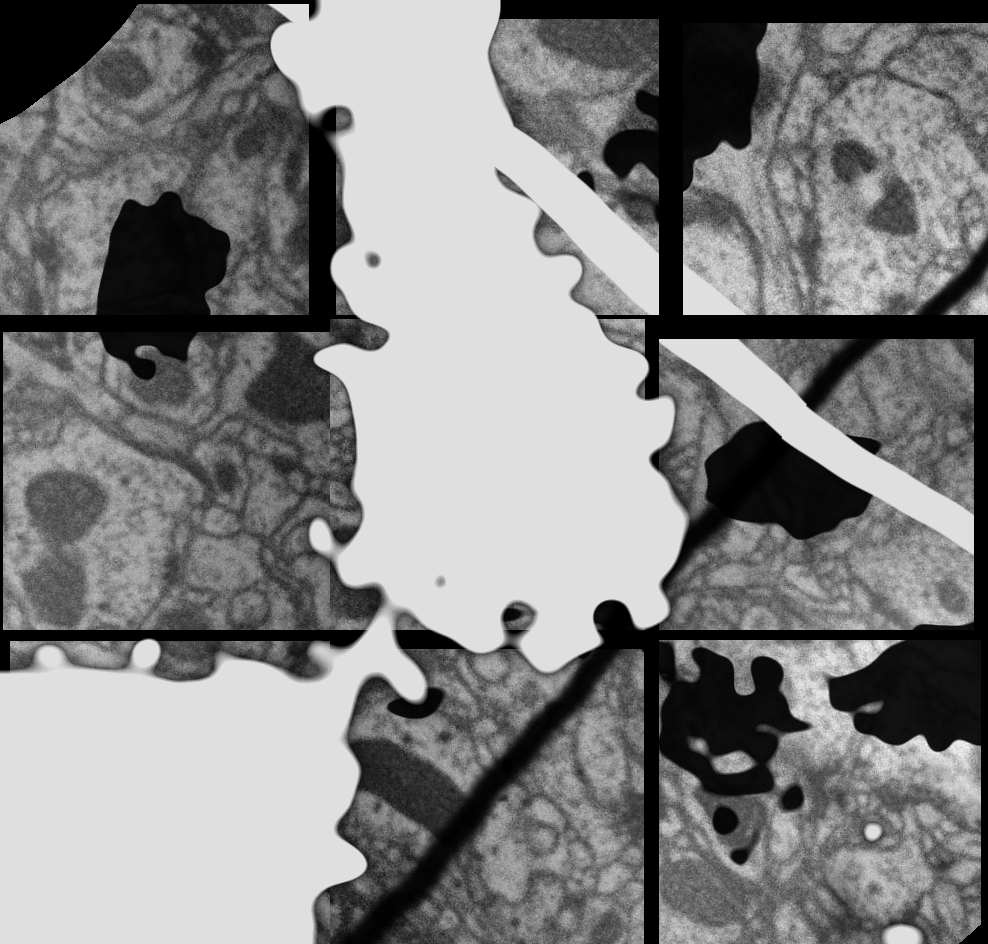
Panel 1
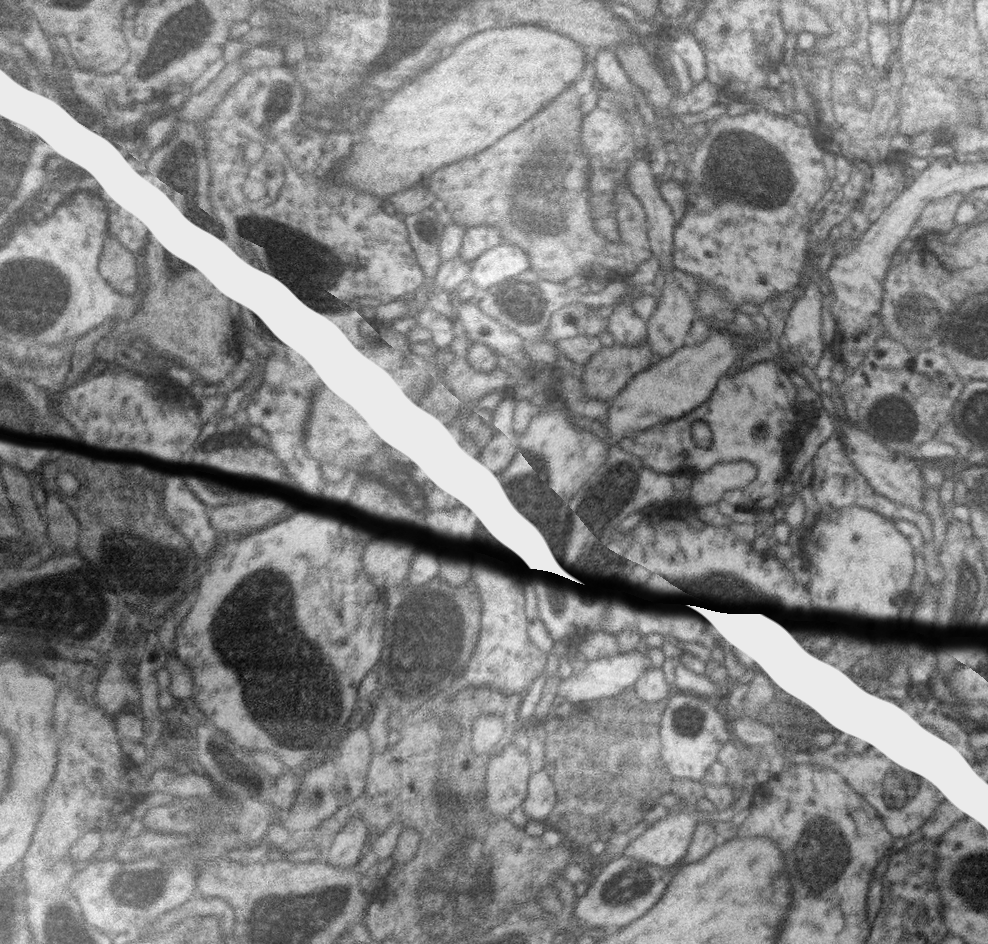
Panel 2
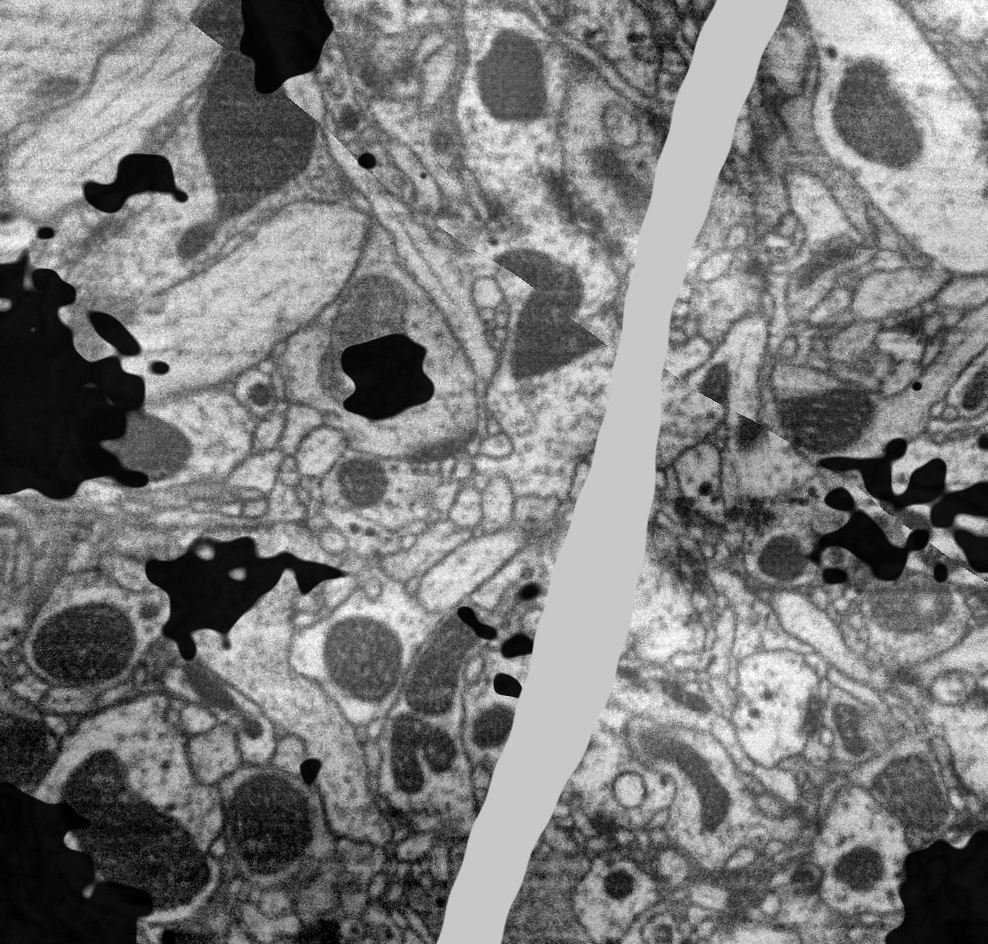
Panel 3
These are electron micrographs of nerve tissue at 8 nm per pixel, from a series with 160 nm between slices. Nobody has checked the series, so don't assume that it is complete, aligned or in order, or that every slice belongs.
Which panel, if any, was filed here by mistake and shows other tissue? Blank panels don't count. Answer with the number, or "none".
none

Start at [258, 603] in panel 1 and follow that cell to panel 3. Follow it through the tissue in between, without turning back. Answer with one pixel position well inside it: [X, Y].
[291, 757]

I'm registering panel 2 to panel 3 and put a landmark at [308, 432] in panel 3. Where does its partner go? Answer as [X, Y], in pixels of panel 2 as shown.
[474, 256]

